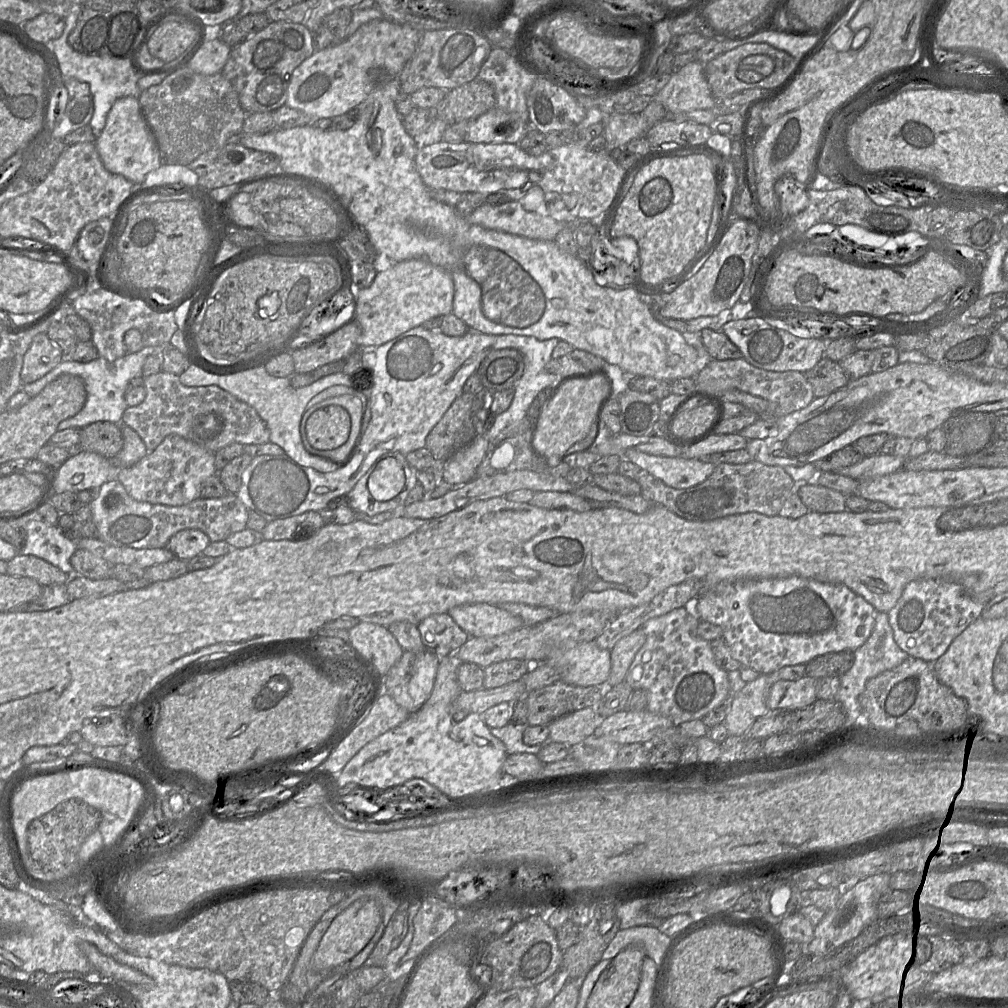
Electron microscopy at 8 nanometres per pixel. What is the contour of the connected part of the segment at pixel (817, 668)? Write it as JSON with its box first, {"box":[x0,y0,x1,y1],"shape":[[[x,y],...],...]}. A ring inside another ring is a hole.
{"box":[806,651,853,679],"shape":[[[852,651],[830,652],[808,662],[806,664],[806,675],[815,679],[839,677],[846,673],[853,663]]]}

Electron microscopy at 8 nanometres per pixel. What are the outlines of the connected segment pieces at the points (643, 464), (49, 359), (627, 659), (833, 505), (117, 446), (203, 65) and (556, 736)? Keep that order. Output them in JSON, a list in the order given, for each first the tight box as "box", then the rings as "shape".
[{"box":[621,449,715,489],"shape":[[[627,449],[621,459],[629,460],[651,475],[676,489],[686,489],[704,482],[714,471],[715,464],[707,460],[668,457]]]},{"box":[20,333,64,384],"shape":[[[46,333],[37,334],[23,357],[20,378],[23,384],[32,383],[64,361],[61,350]]]},{"box":[605,627,646,688],"shape":[[[640,627],[622,638],[611,649],[611,670],[605,688],[612,688],[625,680],[636,654],[646,642],[646,634]]]},{"box":[795,484,846,513],"shape":[[[798,484],[795,492],[809,511],[838,513],[846,511],[846,496],[842,493],[816,484]]]},{"box":[78,422,123,460],"shape":[[[95,422],[80,429],[78,450],[94,452],[114,460],[123,447],[121,424]]]},{"box":[188,35,231,75],"shape":[[[213,35],[196,53],[188,67],[203,75],[220,73],[228,60],[231,49],[218,36]]]},{"box":[549,707,601,746],"shape":[[[598,707],[567,713],[550,723],[549,741],[573,746],[592,735],[601,723]]]}]

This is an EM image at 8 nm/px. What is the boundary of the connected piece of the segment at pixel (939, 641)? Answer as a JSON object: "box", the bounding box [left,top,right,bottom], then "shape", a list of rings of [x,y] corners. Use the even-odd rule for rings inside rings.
{"box":[887,578,985,662],"shape":[[[921,578],[905,586],[887,615],[894,640],[901,650],[910,658],[935,662],[957,636],[981,617],[985,605],[973,600],[955,582],[943,578]]]}

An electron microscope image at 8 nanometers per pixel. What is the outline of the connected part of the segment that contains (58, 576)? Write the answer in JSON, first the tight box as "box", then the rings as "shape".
{"box":[7,555,70,587],"shape":[[[16,555],[8,562],[7,574],[37,581],[43,587],[66,585],[70,576],[56,566],[32,555]]]}

